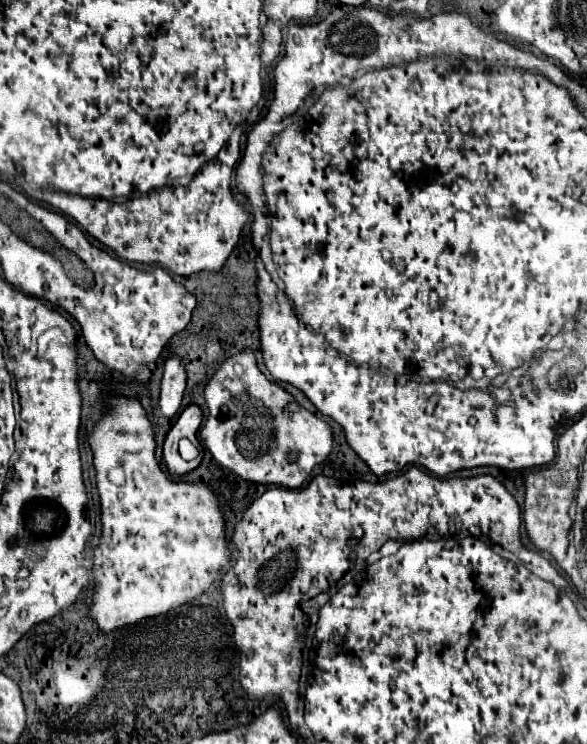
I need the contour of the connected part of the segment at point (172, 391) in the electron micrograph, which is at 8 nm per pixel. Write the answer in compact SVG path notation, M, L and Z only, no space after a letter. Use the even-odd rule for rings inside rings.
M172 356L164 364L162 388L160 388L160 410L166 418L172 418L182 402L186 388L186 368L180 356Z

